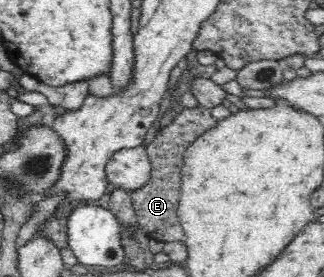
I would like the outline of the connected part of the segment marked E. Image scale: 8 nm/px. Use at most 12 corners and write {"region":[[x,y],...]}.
{"region":[[185,108],[145,144],[149,182],[130,193],[150,238],[185,242],[178,218],[186,149],[218,121]]}

